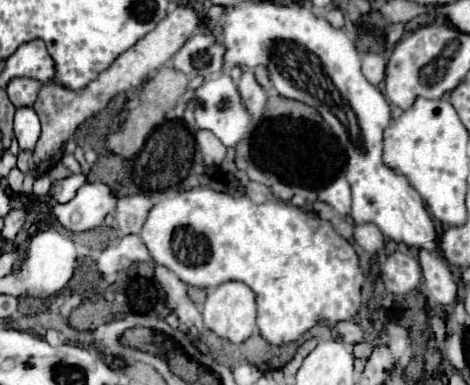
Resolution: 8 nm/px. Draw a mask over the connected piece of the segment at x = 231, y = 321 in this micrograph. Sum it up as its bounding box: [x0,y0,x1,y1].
[203,280,255,344]

